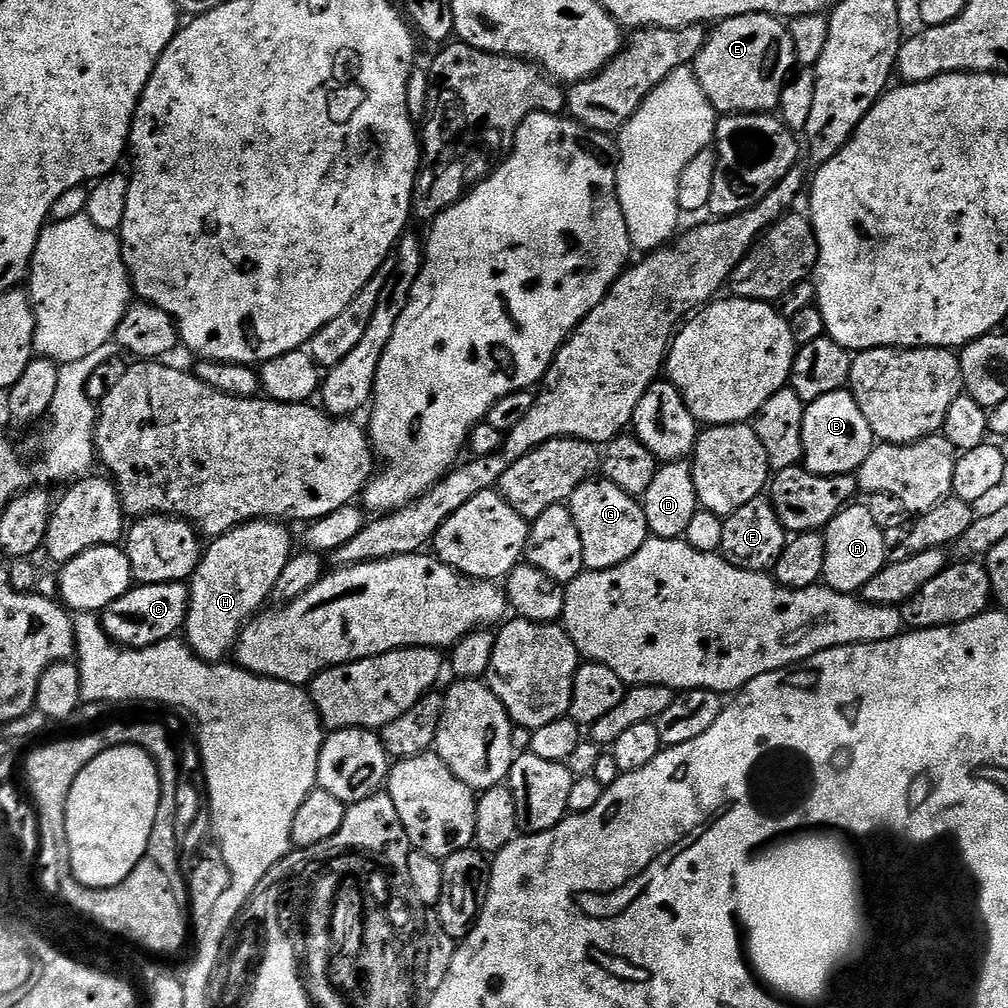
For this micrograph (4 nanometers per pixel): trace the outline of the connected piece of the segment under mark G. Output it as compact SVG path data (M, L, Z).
M589 478L574 490L570 507L578 534L582 534L582 558L585 569L601 572L626 562L650 538L643 503L637 497L618 490L614 482L603 478Z

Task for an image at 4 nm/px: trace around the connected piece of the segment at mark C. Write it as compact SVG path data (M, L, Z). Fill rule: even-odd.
M187 583L140 584L133 586L105 608L102 613L102 627L109 640L129 648L149 648L163 640L173 639L183 629L188 616Z

